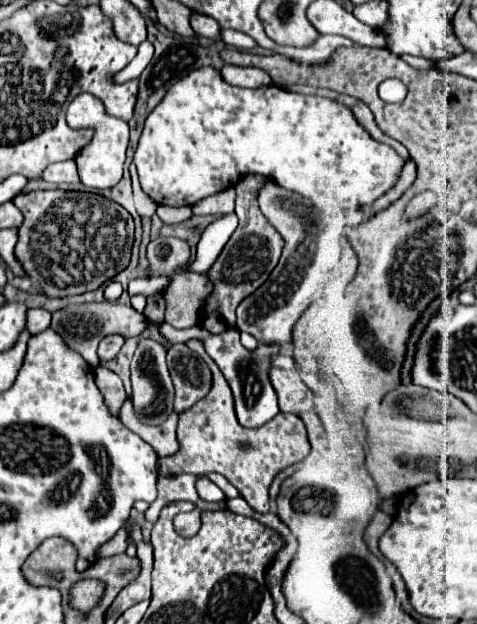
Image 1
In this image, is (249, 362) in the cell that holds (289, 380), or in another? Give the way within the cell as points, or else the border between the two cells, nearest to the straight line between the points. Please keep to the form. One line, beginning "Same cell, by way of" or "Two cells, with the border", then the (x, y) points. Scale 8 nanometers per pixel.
Two cells, with the border (271, 362), (269, 378), (270, 383), (272, 384), (274, 391), (276, 392), (281, 412)

